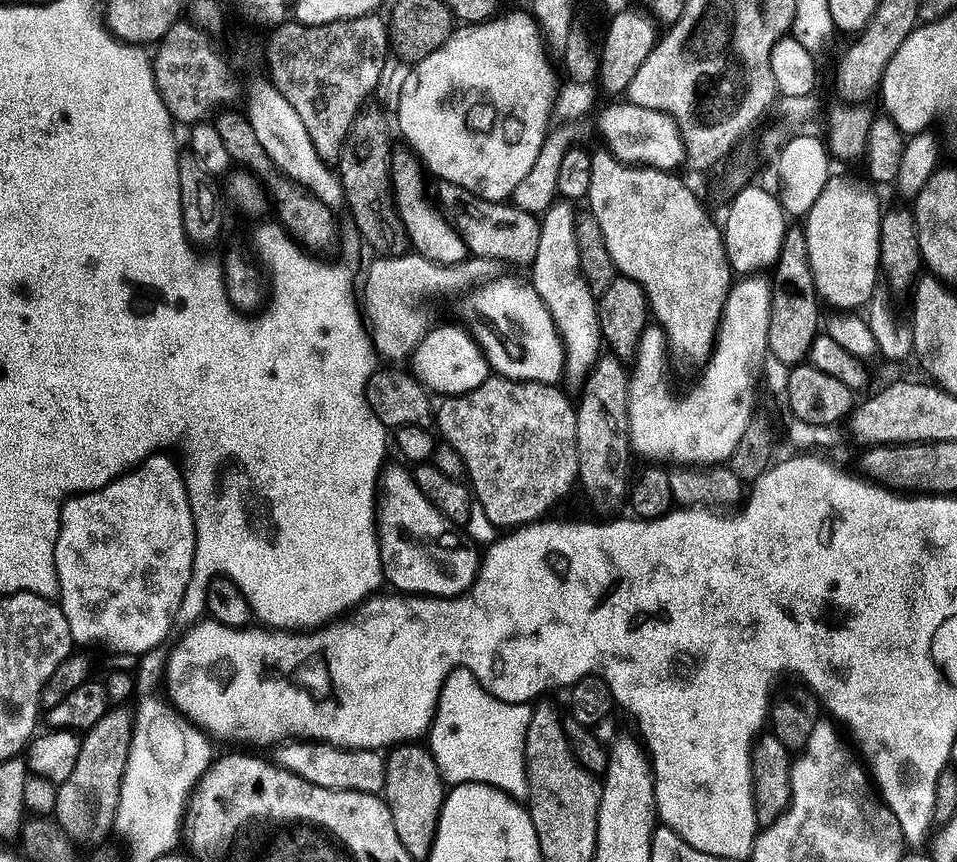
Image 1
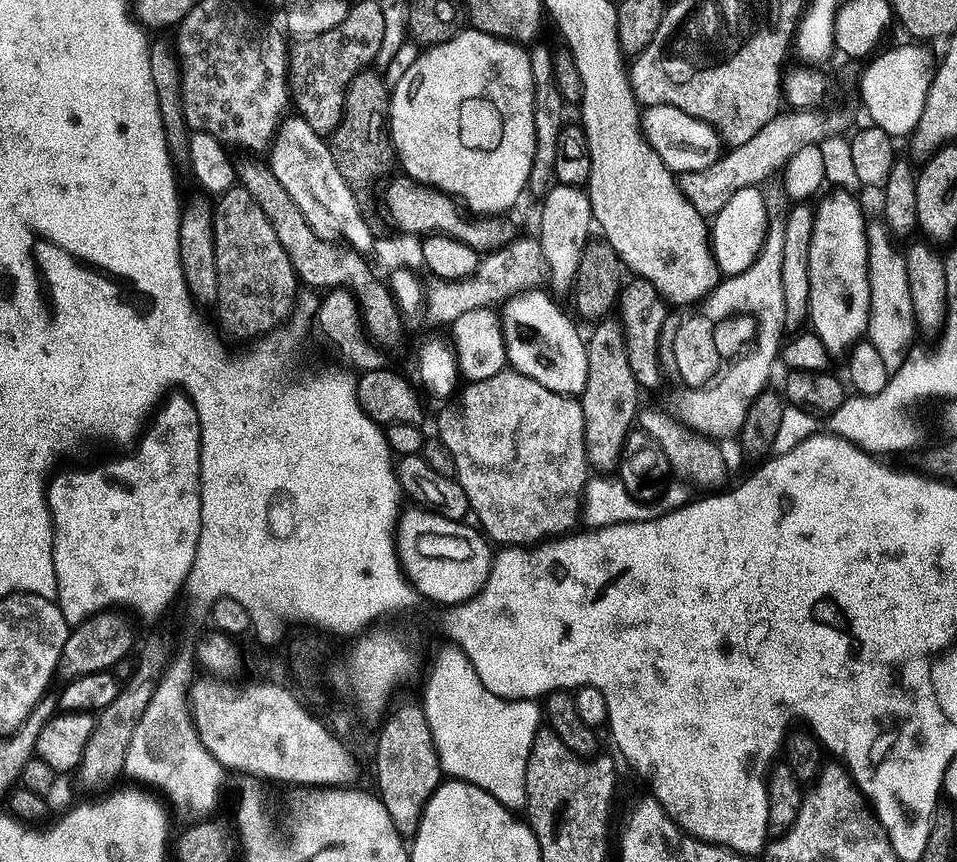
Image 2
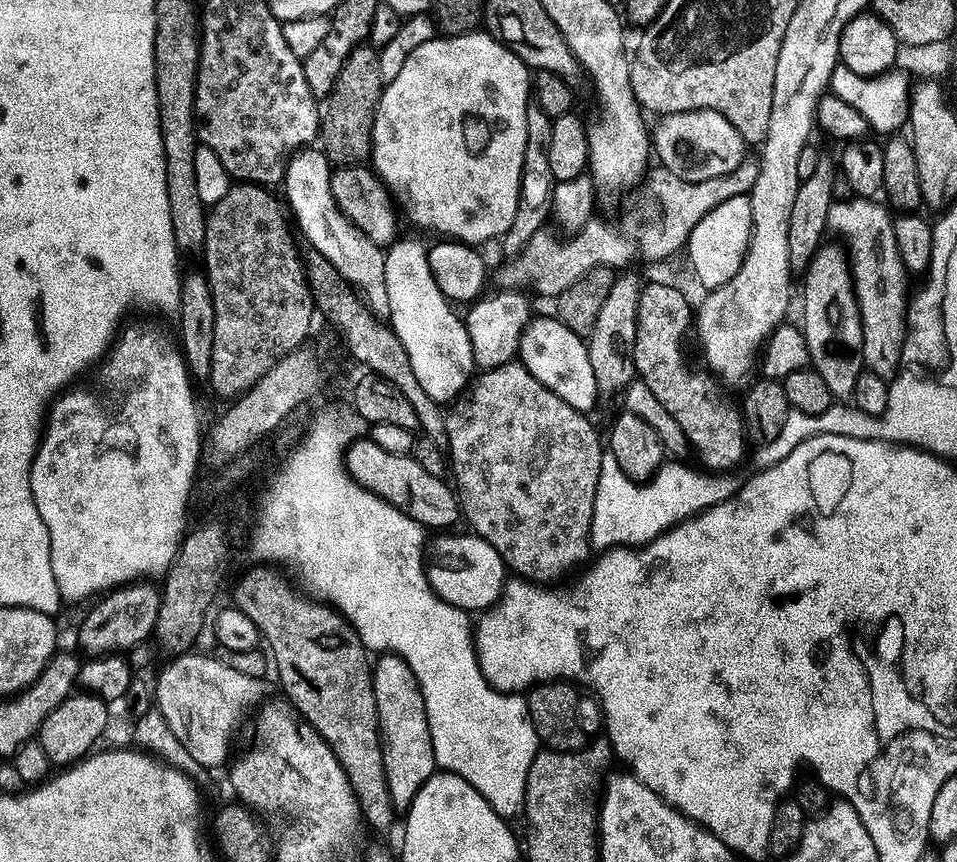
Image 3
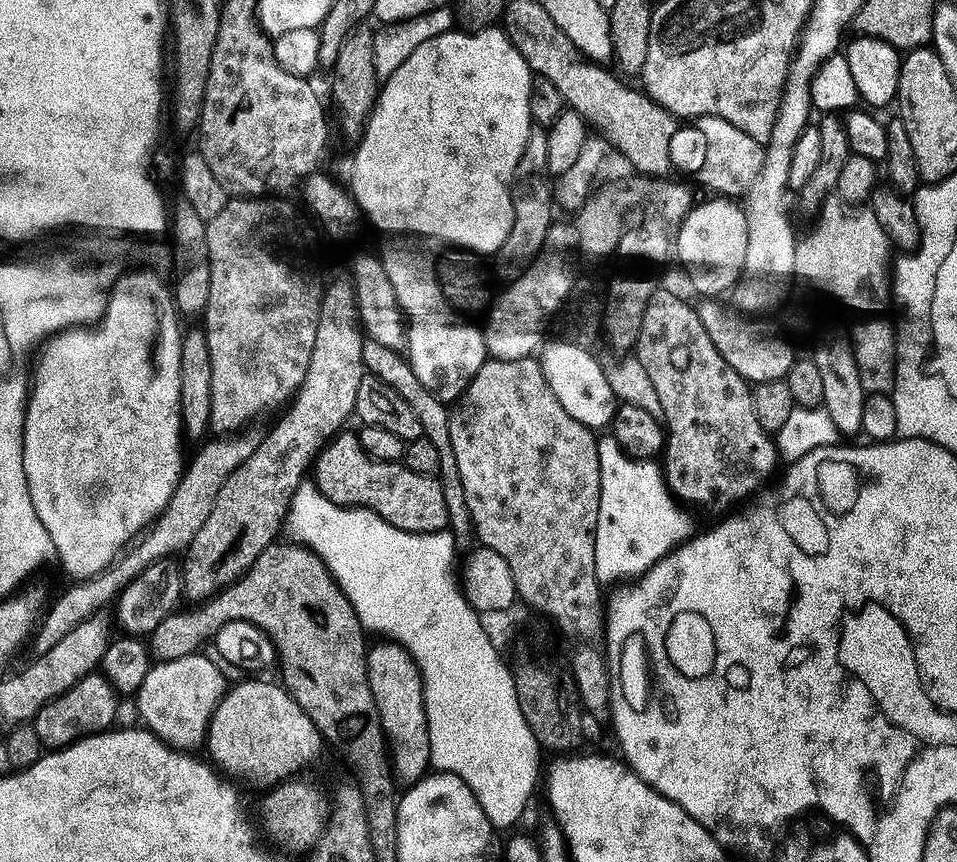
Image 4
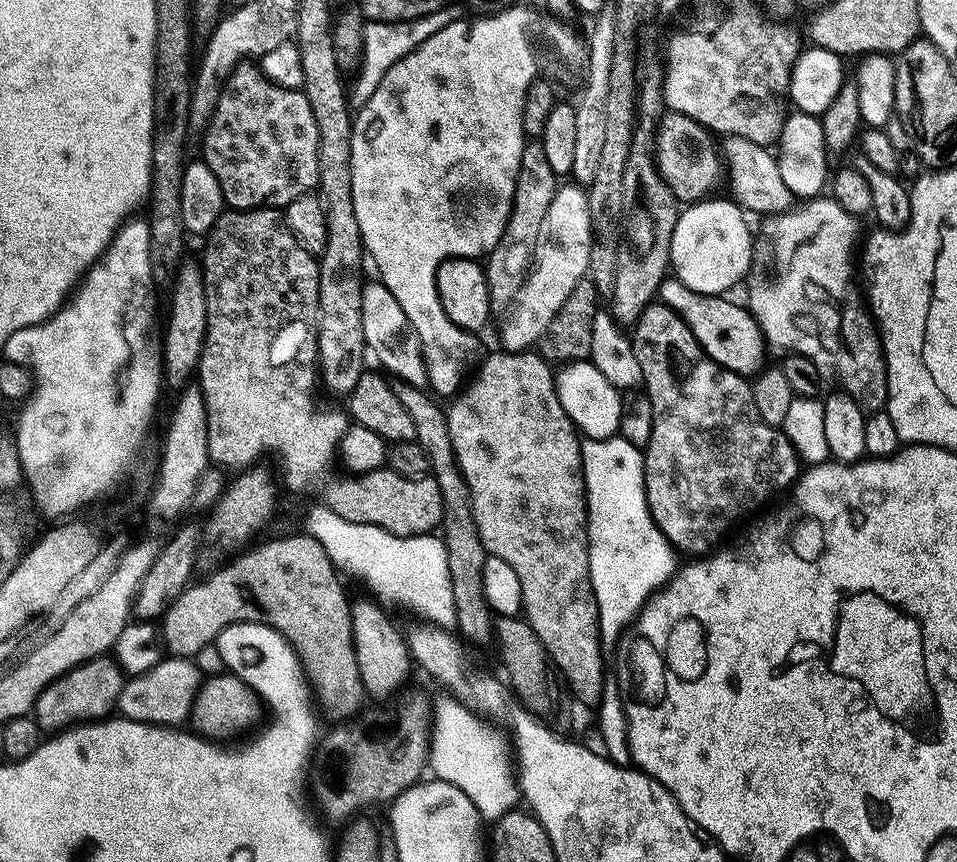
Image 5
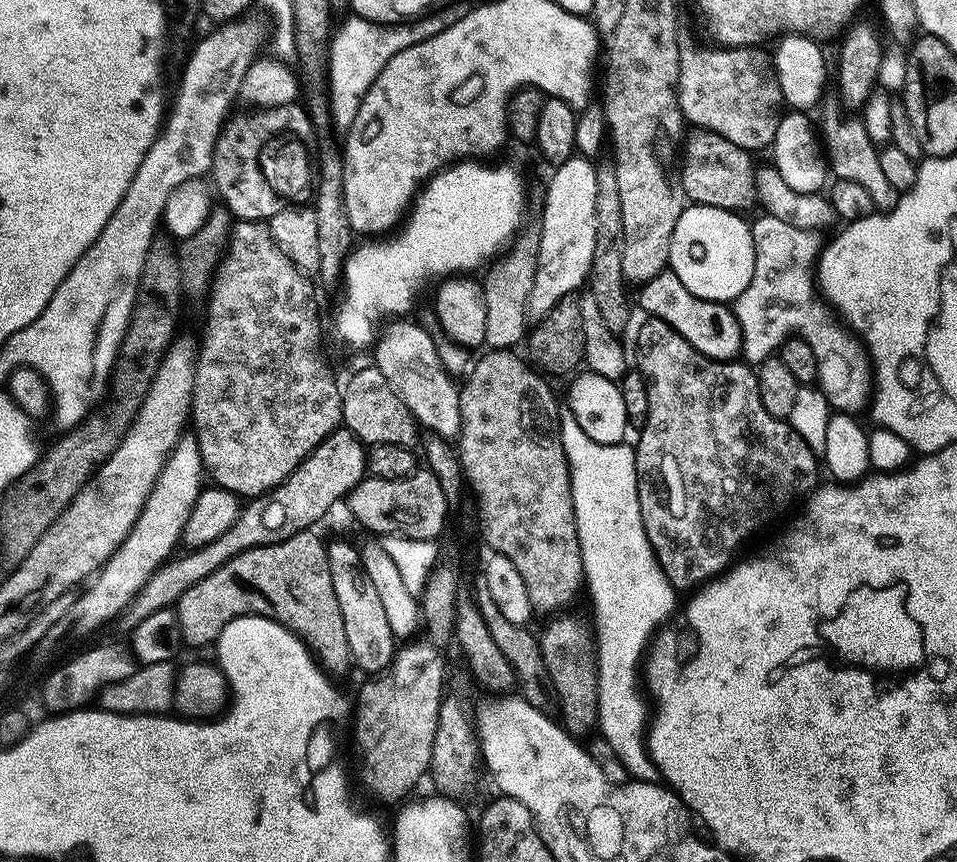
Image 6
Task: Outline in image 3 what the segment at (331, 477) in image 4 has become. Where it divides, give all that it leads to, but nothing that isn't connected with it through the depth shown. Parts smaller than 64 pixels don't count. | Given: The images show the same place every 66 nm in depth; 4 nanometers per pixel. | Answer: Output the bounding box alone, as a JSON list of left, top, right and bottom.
[346,442,462,529]

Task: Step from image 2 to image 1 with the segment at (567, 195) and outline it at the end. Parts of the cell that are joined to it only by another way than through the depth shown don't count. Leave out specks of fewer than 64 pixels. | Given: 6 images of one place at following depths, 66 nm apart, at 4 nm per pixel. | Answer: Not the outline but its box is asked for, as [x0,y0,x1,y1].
[530,202,602,389]

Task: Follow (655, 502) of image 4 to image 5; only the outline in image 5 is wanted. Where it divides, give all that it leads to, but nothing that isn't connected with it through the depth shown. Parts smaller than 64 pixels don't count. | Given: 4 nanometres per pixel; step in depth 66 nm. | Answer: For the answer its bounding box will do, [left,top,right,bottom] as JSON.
[584,438,678,646]

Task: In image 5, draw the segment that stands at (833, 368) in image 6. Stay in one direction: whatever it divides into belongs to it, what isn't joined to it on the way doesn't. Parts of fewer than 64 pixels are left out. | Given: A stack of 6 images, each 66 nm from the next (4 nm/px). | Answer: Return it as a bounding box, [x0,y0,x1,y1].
[746,198,888,414]

